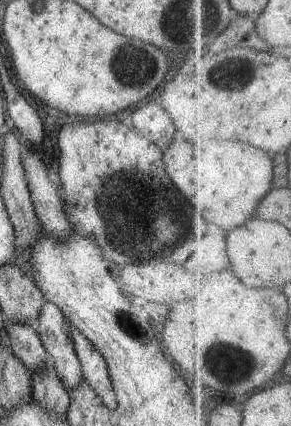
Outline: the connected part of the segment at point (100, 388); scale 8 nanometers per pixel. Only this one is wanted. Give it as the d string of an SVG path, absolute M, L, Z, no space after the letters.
M70 326L70 338L74 342L74 350L81 364L83 378L102 399L102 402L110 410L114 410L118 406L118 401L104 357L80 330L72 326Z

